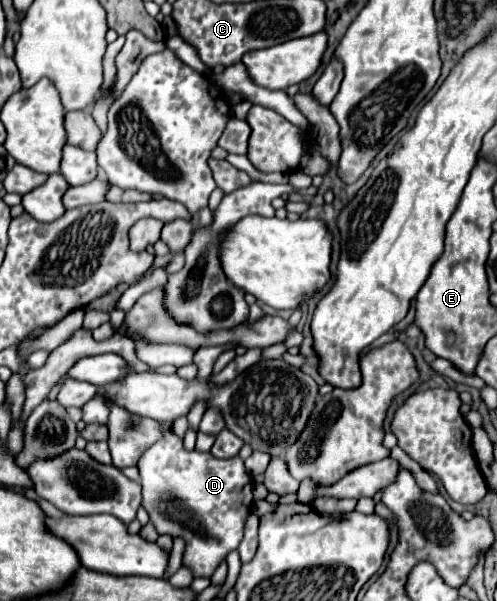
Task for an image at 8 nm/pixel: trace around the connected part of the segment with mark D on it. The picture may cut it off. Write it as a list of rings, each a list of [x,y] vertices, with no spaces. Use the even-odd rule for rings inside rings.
[[[164,432],[164,440],[156,442],[138,460],[140,484],[142,484],[142,506],[148,510],[150,520],[156,524],[158,534],[182,536],[186,540],[184,564],[192,568],[194,576],[212,576],[216,566],[226,558],[228,552],[236,550],[242,542],[244,520],[252,506],[252,478],[244,474],[244,462],[236,458],[220,460],[210,452],[186,452],[182,440],[174,432]]]

